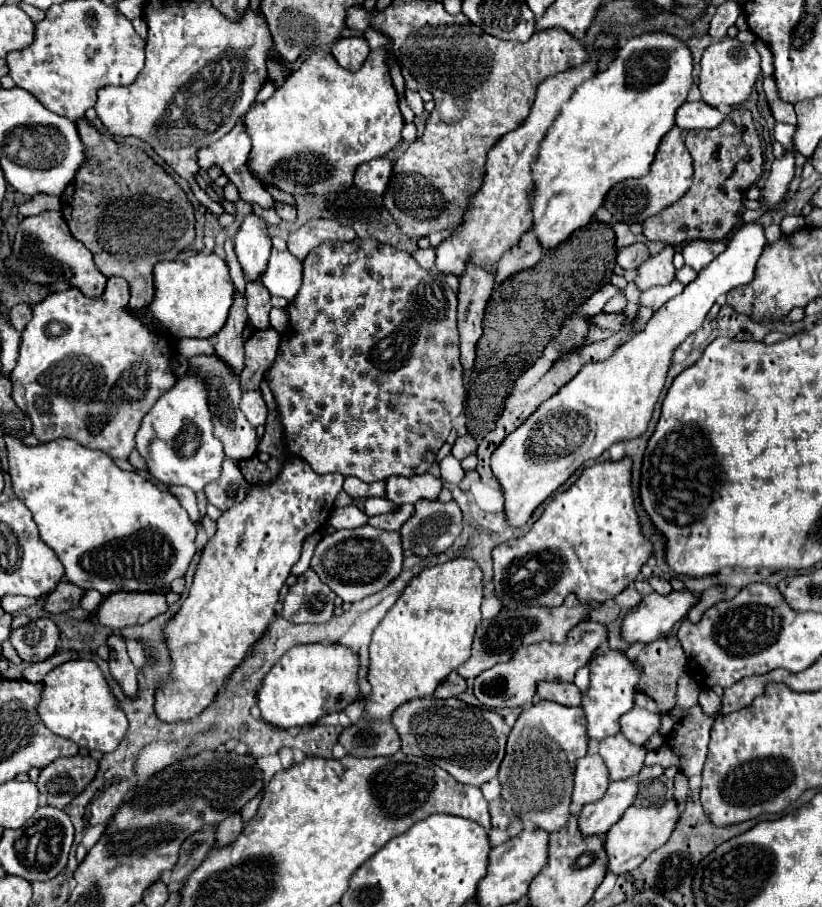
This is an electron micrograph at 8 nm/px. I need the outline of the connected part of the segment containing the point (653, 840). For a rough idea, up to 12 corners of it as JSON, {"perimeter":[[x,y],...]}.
{"perimeter":[[678,802],[632,806],[606,834],[608,872],[624,874],[668,842]]}

